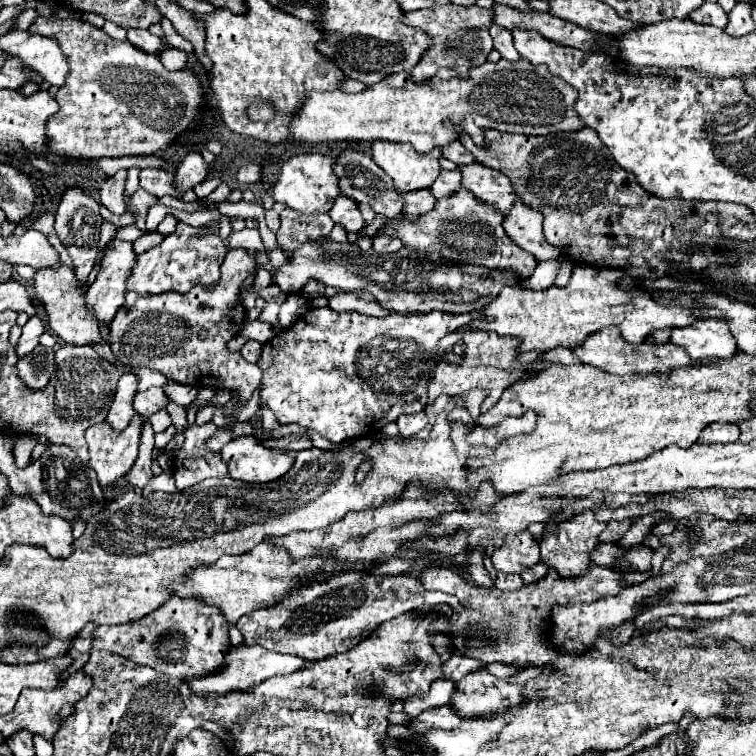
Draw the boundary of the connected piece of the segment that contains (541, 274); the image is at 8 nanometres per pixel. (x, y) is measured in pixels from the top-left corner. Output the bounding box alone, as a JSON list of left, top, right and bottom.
[525,261,561,289]

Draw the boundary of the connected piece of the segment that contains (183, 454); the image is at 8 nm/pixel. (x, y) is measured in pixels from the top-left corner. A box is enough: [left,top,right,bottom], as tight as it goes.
[171,421,227,489]

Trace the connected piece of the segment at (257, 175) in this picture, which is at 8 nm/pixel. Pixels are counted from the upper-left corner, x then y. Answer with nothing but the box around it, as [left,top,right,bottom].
[237,163,261,185]

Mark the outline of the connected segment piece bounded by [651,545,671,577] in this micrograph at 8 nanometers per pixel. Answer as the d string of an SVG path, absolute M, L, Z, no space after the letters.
M661 545L661 547L654 551L651 567L651 577L655 577L655 575L659 573L663 561L668 557L670 552L670 547L668 545Z

